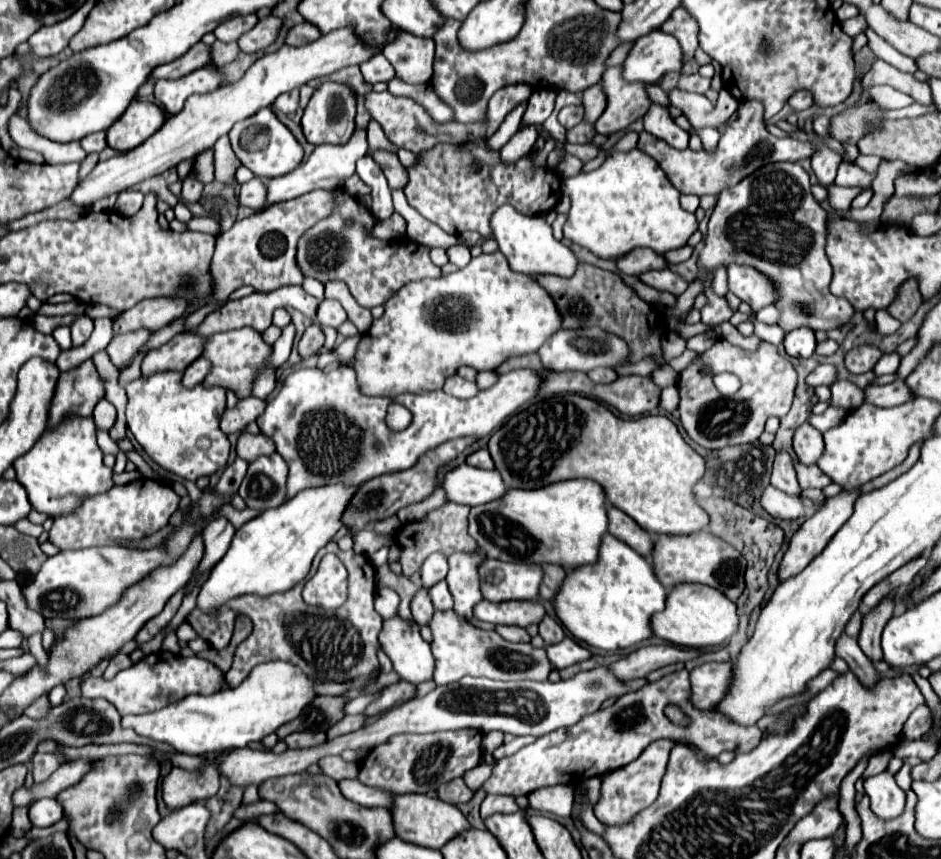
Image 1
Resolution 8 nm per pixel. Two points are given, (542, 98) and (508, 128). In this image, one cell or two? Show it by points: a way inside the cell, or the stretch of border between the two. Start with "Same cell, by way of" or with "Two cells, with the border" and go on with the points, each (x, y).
Two cells, with the border (521, 127), (522, 118), (525, 114), (528, 105), (528, 100)

